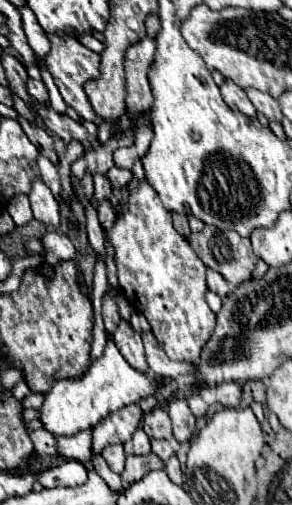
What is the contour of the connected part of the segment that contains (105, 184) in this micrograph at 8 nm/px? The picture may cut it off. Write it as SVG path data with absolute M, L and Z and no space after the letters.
M94 174L93 180L94 180L94 192L92 204L97 209L97 207L103 200L109 198L112 195L113 188L111 186L110 181L105 175Z

